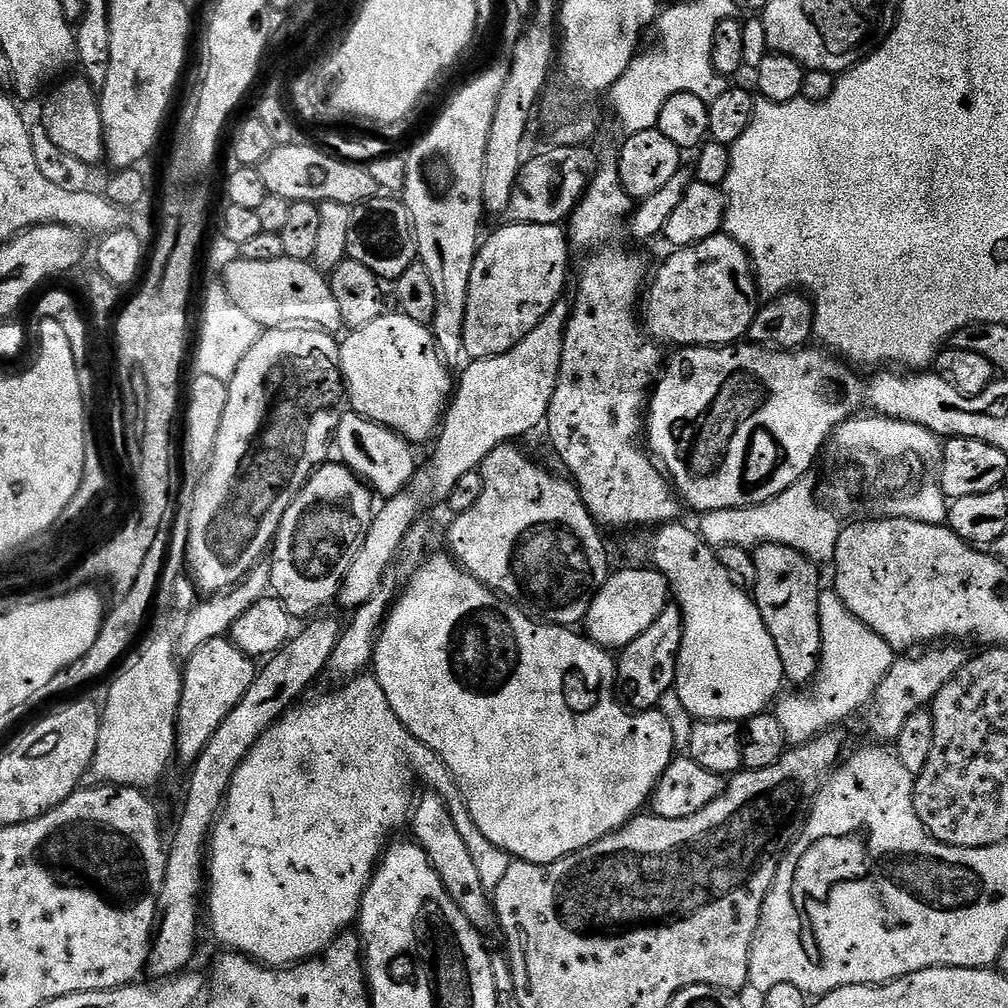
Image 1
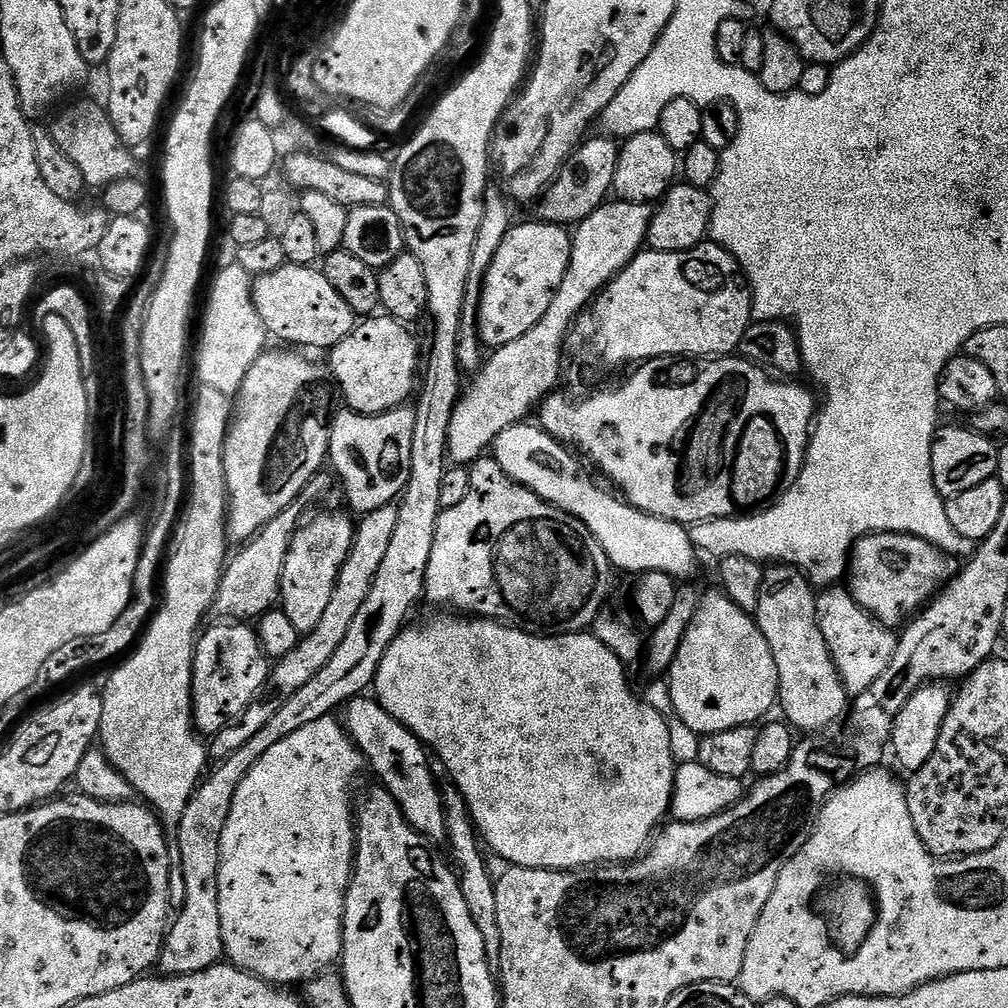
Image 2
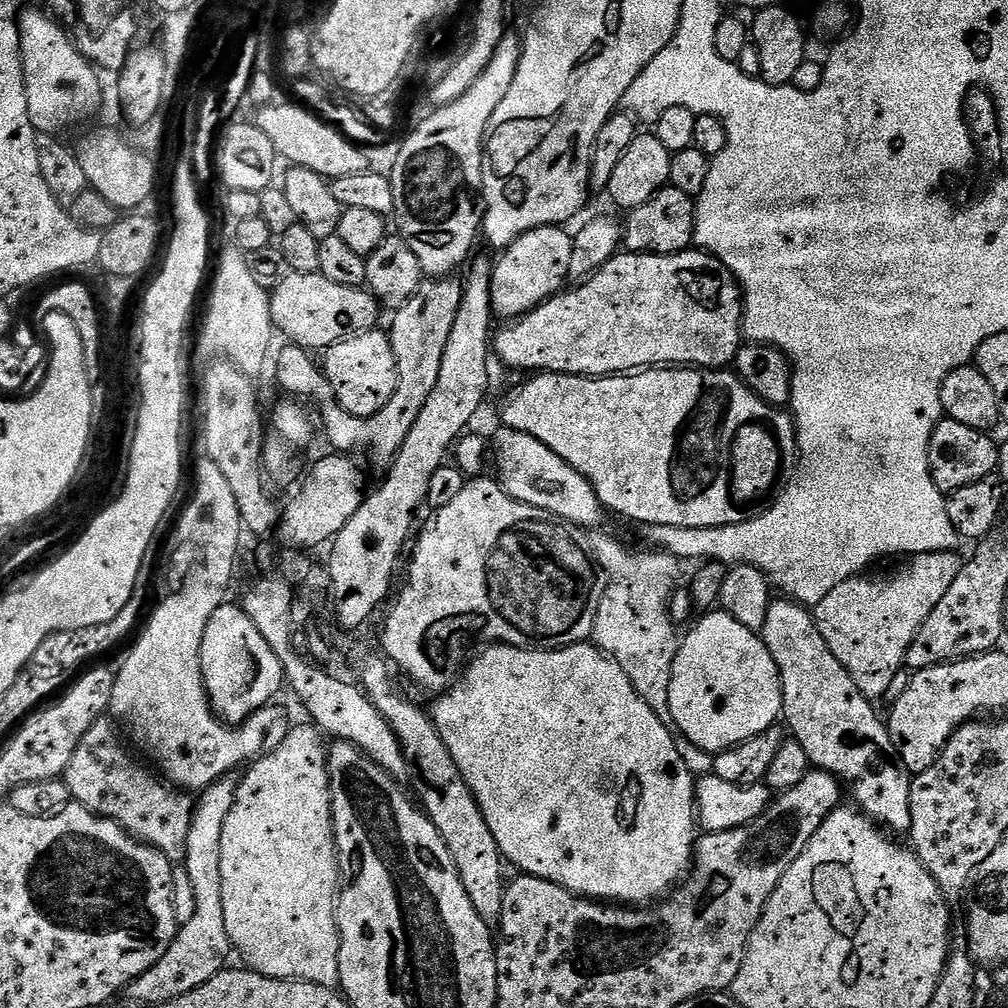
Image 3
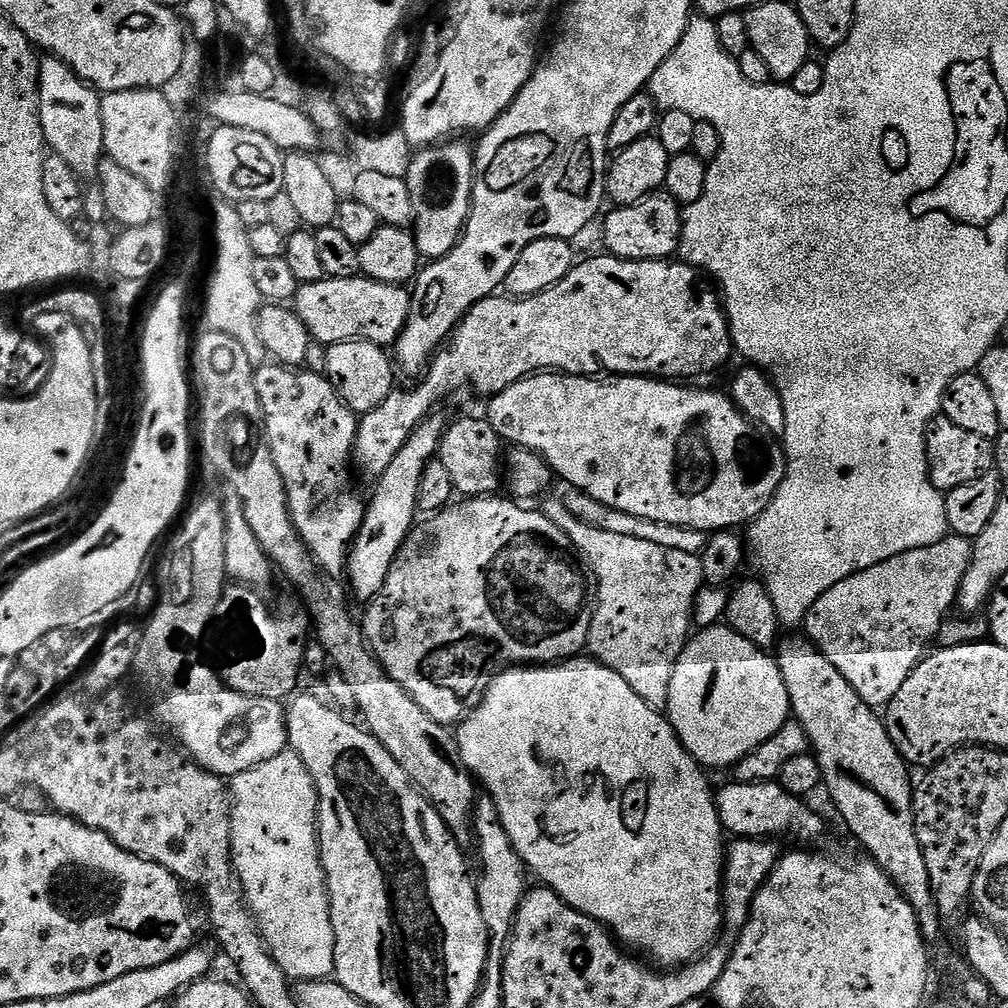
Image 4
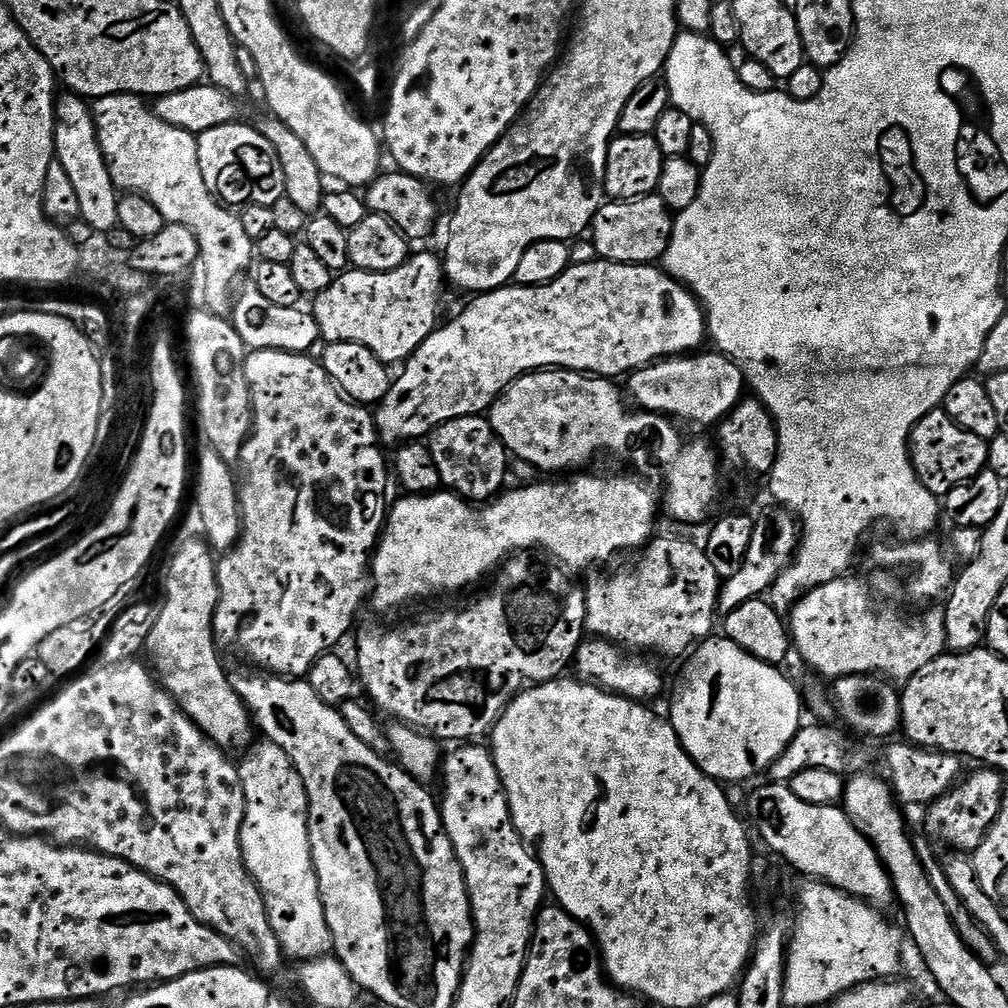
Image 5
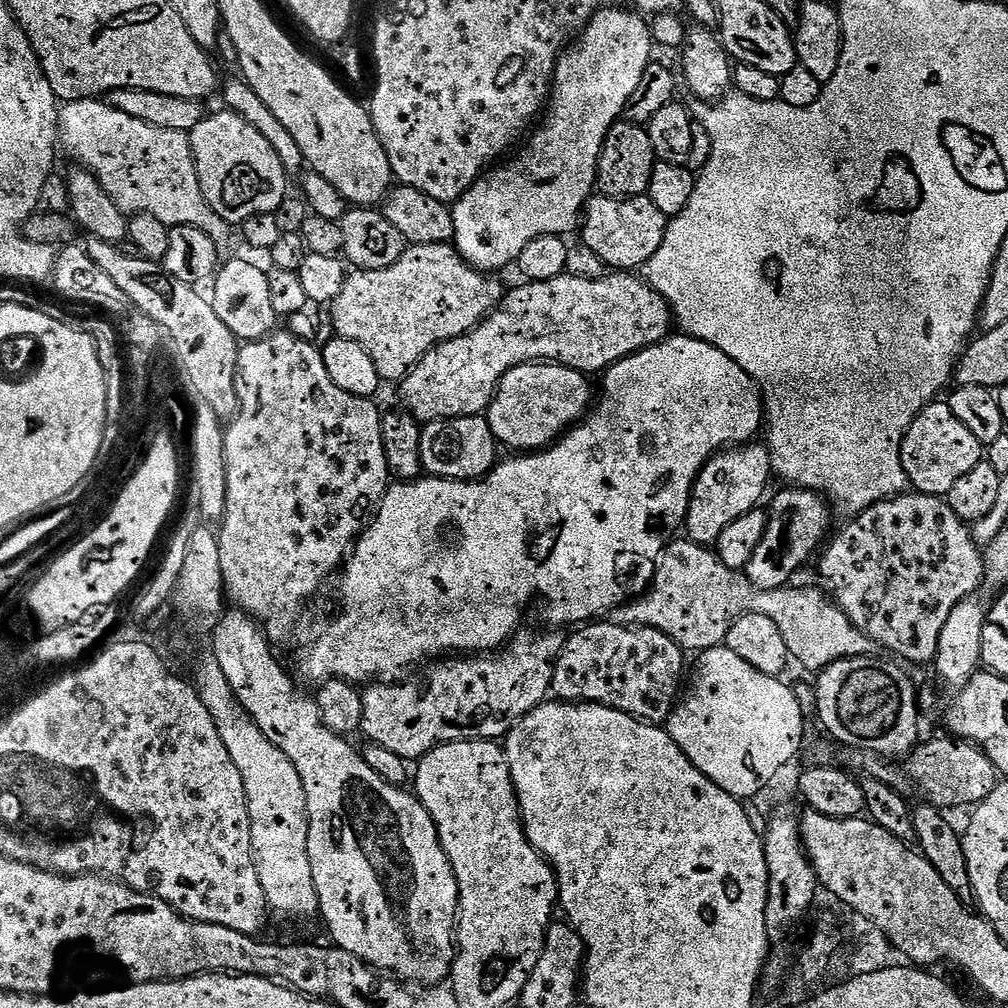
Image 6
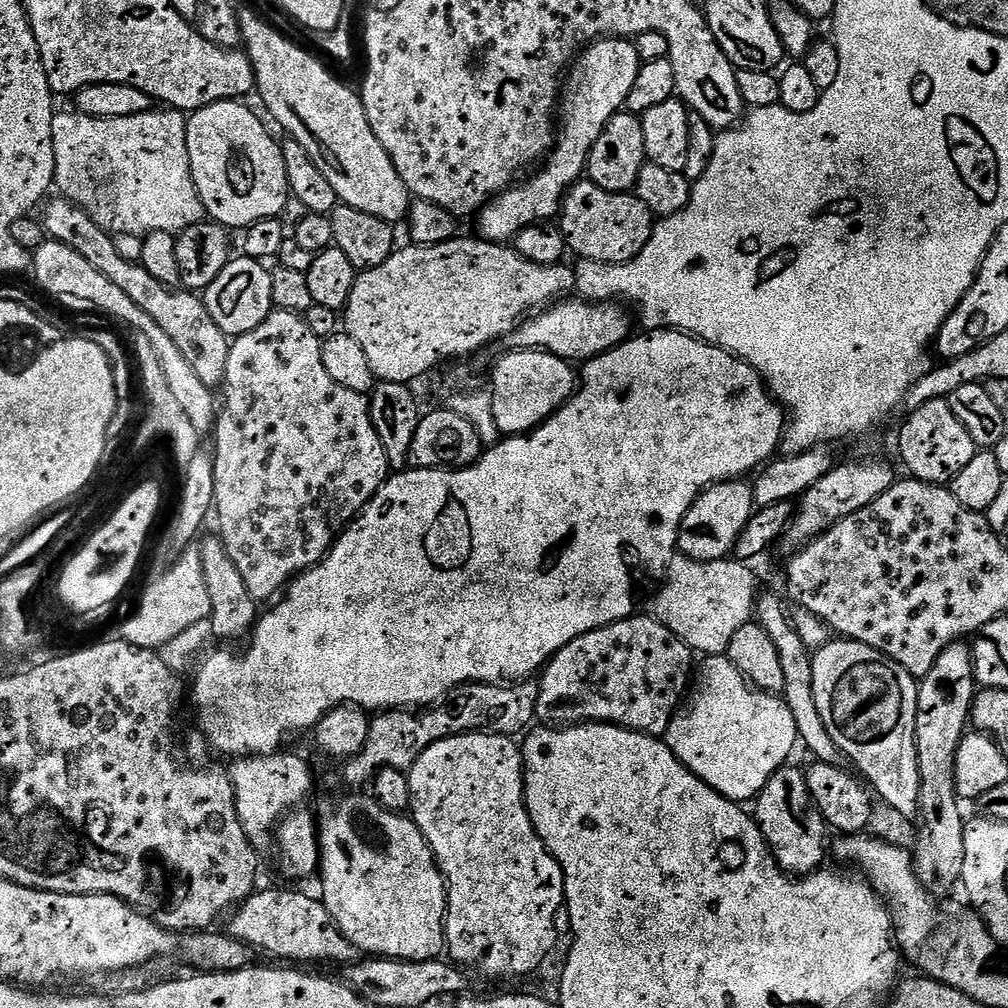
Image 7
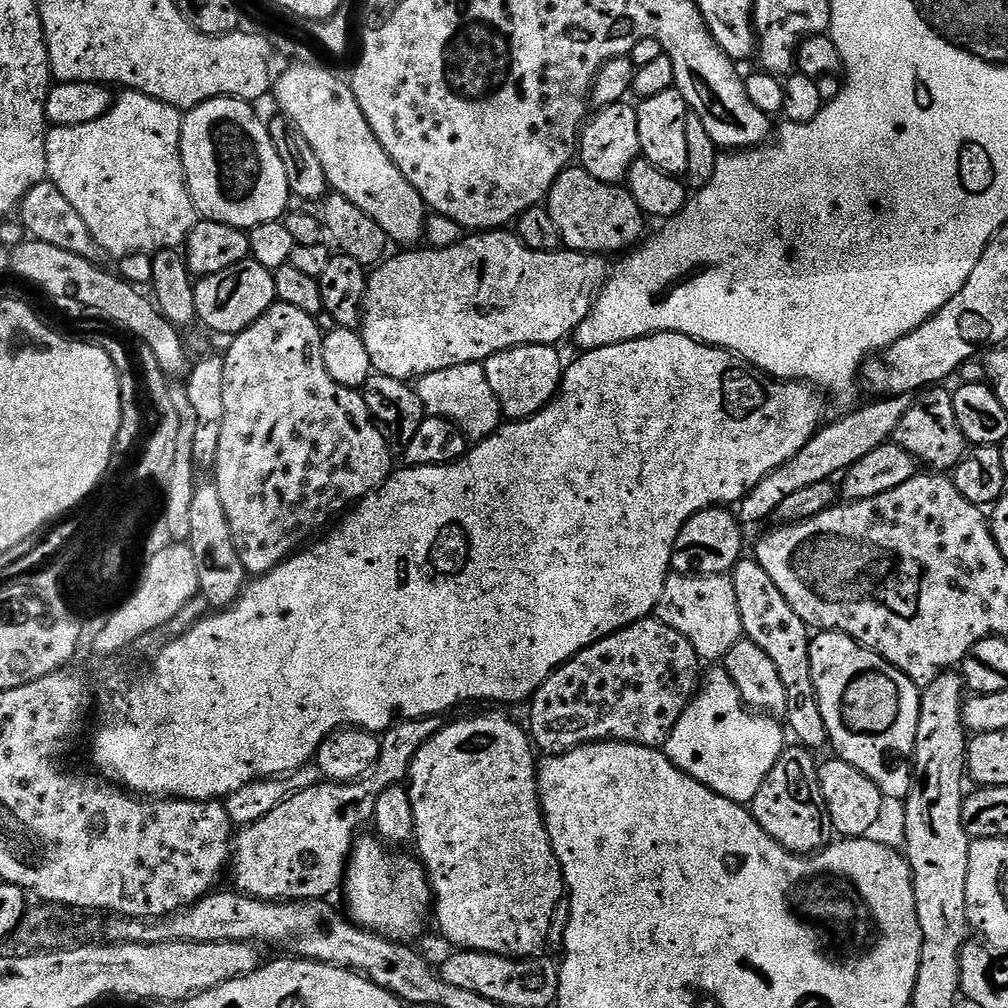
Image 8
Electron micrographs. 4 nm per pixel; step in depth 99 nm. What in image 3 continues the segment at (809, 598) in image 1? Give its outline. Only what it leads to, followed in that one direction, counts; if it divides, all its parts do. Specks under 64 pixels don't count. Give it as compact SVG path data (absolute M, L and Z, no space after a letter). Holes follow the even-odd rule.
M773 599L770 610L766 610L766 626L762 639L774 658L776 669L780 672L780 689L784 699L783 723L790 729L791 739L797 740L802 750L806 750L809 765L813 769L828 772L845 785L852 784L852 796L856 799L855 807L889 833L911 833L910 790L914 779L913 773L908 771L897 754L881 713L880 716L876 713L875 706L868 701L869 697L854 682L854 678L850 678L846 666L842 666L842 662L834 658L830 646L826 646L826 638L822 638L813 613L805 605L797 604L795 600Z

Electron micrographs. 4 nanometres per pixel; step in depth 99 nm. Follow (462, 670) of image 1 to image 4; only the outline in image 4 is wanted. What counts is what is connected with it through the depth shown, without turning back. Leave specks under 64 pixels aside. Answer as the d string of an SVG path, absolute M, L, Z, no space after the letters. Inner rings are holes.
M569 658L563 662L553 662L547 666L509 666L503 672L497 672L496 676L492 679L492 685L488 688L487 694L484 695L484 701L460 723L455 729L454 735L458 750L462 754L462 762L467 766L468 771L472 773L473 777L482 785L483 791L485 788L488 791L485 793L496 803L496 809L500 815L500 825L506 830L506 834L510 838L514 850L520 856L520 860L524 863L525 869L531 875L533 872L540 879L537 881L543 882L553 892L558 893L572 908L577 908L582 914L594 918L604 925L605 928L611 930L621 945L627 946L629 949L637 948L637 950L632 949L637 953L648 952L649 957L647 956L647 959L661 969L672 970L677 966L689 964L696 957L703 956L709 948L717 943L716 935L722 932L724 928L722 881L726 871L726 833L724 827L720 824L720 814L716 809L714 788L708 785L707 778L703 776L705 773L702 771L701 765L697 764L691 754L685 750L679 738L676 737L676 731L672 729L672 725L668 723L667 719L657 709L650 707L646 702L642 702L642 698L638 698L638 694L634 694L634 690L630 690L630 686L626 683L626 678L622 678L622 674L610 670L604 664L600 664L597 660L591 658Z

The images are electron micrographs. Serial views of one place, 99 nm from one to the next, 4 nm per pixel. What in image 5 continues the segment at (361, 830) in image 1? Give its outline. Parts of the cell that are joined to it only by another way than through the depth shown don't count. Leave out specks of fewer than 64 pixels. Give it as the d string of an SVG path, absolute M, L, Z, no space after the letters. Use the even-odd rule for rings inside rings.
M263 743L238 764L246 794L242 854L249 874L260 887L280 947L291 959L293 956L293 961L313 960L329 955L333 946L310 850L308 795L288 755L277 744Z

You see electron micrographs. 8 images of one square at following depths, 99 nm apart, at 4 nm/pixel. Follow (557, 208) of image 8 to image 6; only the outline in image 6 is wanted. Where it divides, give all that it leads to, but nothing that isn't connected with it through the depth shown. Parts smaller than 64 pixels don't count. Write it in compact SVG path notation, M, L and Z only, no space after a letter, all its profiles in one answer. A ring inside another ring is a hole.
M596 194L584 206L582 243L594 250L609 269L640 270L658 254L658 246L662 246L662 238L666 238L669 219L646 194L629 200L609 200L607 196Z

